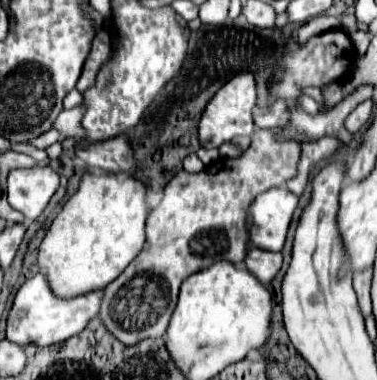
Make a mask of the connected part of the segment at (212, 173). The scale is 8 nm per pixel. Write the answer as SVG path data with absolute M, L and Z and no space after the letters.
M255 129L251 145L241 157L221 157L199 173L177 171L165 185L159 207L147 217L145 249L105 287L99 319L107 331L125 345L163 337L177 305L179 287L193 271L207 269L221 259L241 265L249 247L245 227L249 203L271 187L283 187L295 175L299 153L299 143L279 143L271 131Z

